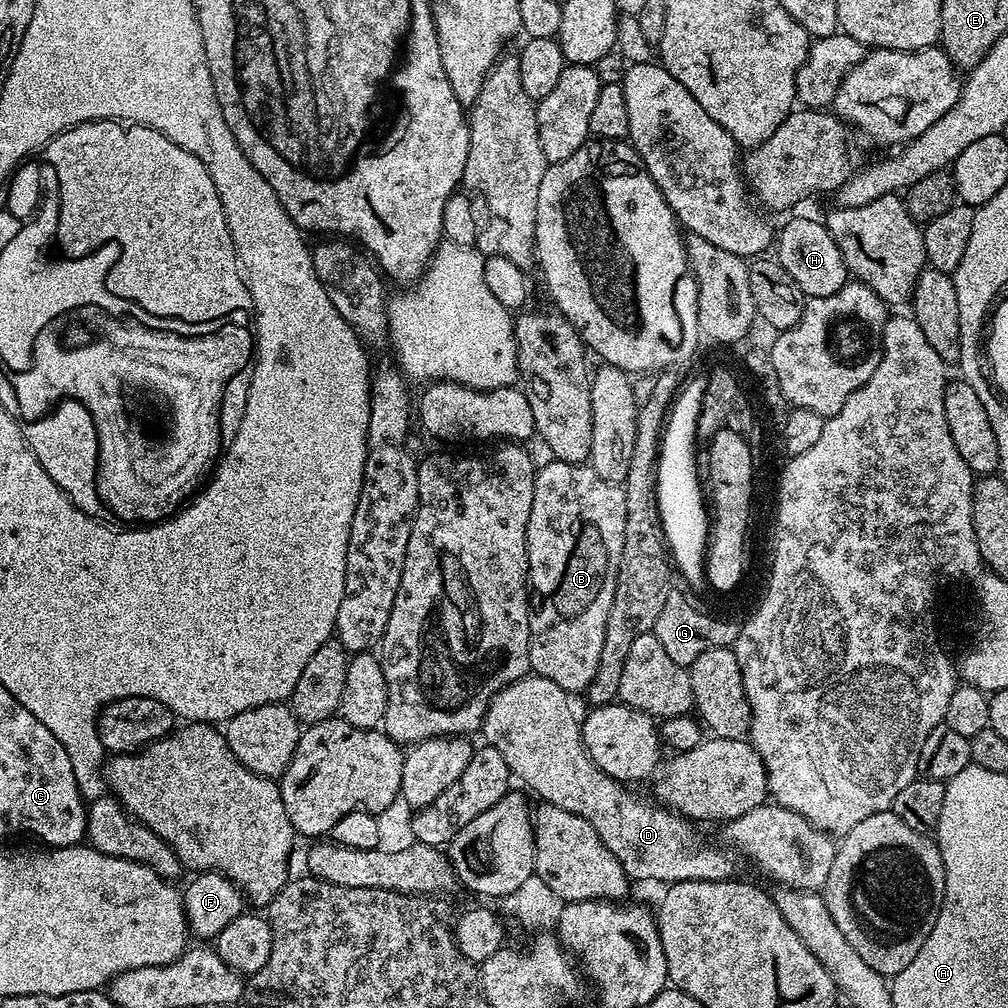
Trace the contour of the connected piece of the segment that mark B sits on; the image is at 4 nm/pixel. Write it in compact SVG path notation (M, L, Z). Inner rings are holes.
M549 459L548 464L541 463L534 482L534 502L530 506L530 522L528 523L528 582L530 585L530 642L528 643L528 667L542 678L550 678L562 686L569 694L587 693L590 682L598 670L598 662L602 658L602 642L606 638L606 618L610 618L610 602L614 602L616 593L616 575L620 569L622 558L622 538L626 534L626 494L619 484L611 484L598 474L587 463L571 464L561 460Z

